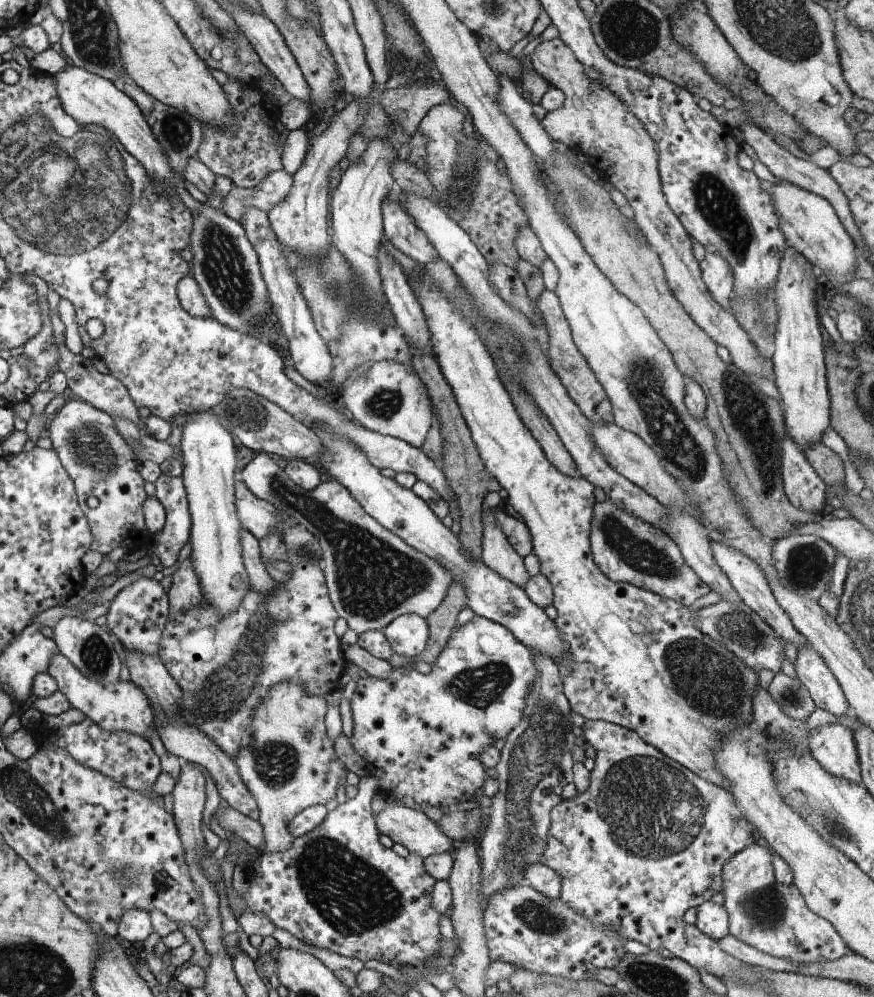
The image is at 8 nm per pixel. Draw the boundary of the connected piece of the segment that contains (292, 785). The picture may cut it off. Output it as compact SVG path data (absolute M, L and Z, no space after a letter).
M280 681L269 690L269 696L264 697L261 705L253 710L250 744L242 747L234 758L244 784L257 802L258 820L264 831L266 853L281 853L289 849L295 839L289 829L291 818L309 806L330 802L336 798L338 786L346 784L348 770L338 760L334 742L328 738L324 725L324 716L328 710L326 699L322 695L308 694L299 682Z

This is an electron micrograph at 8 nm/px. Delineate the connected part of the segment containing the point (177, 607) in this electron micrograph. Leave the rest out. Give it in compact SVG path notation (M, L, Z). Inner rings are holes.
M189 558L180 564L172 579L169 588L171 612L178 613L179 611L195 609L203 602L201 582L192 568Z

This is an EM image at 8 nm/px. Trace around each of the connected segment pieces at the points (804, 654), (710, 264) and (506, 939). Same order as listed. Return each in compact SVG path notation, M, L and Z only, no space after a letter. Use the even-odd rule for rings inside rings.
M810 643L799 646L794 665L797 677L809 690L816 708L823 708L836 716L851 712L842 687Z
M706 251L699 261L702 280L716 302L726 310L730 308L729 298L733 292L735 274L728 261L720 253Z
M527 884L492 893L483 910L483 925L492 961L515 964L530 973L562 976L574 981L592 979L598 969L613 969L623 957L621 933L594 926L562 899L550 900Z

